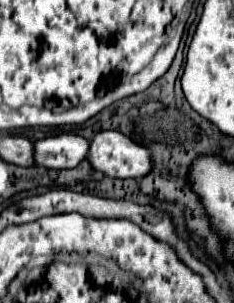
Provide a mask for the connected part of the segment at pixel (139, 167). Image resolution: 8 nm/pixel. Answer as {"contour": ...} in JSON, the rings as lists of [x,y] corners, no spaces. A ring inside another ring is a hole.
{"contour":[[[117,130],[95,132],[87,162],[109,178],[141,178],[151,168],[149,152]]]}

